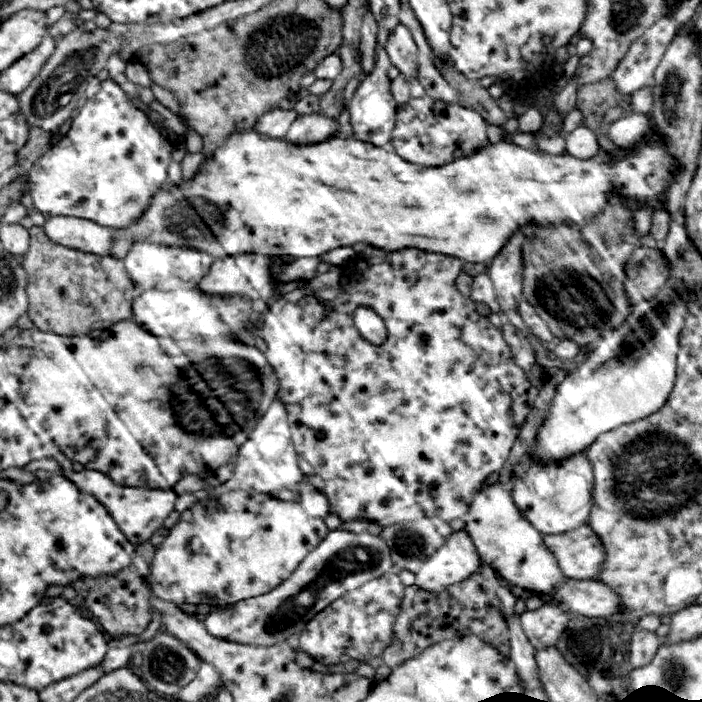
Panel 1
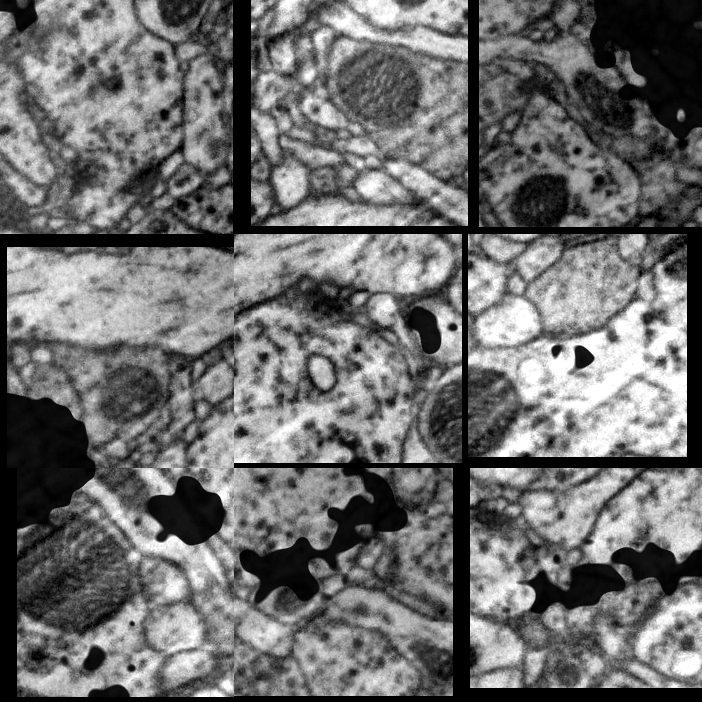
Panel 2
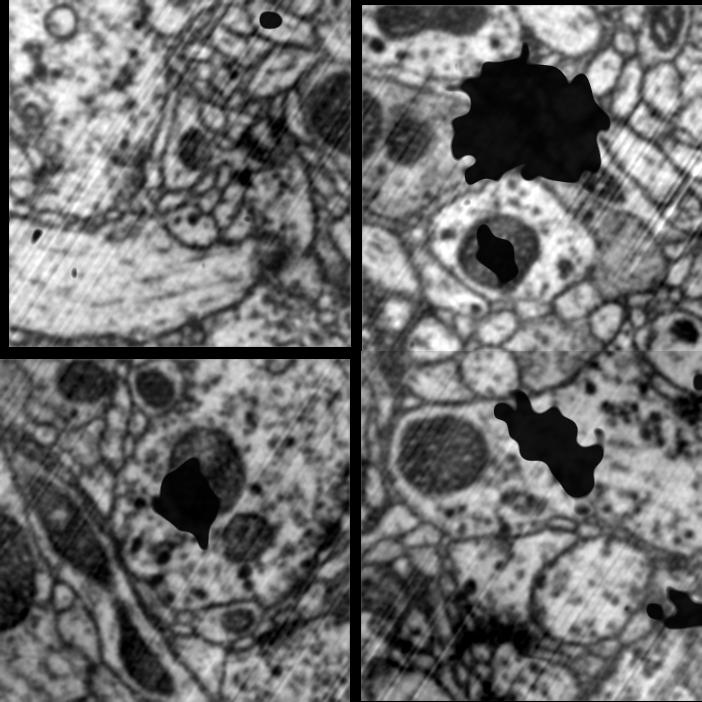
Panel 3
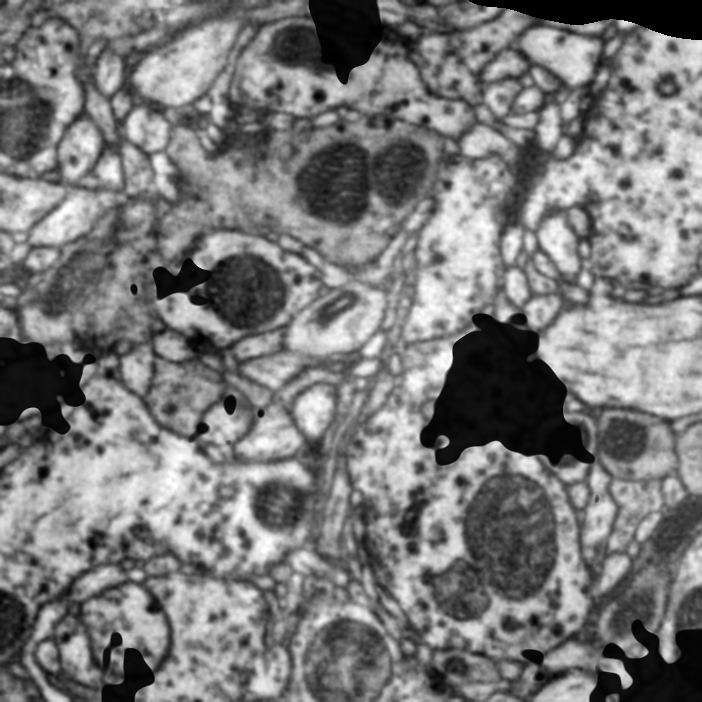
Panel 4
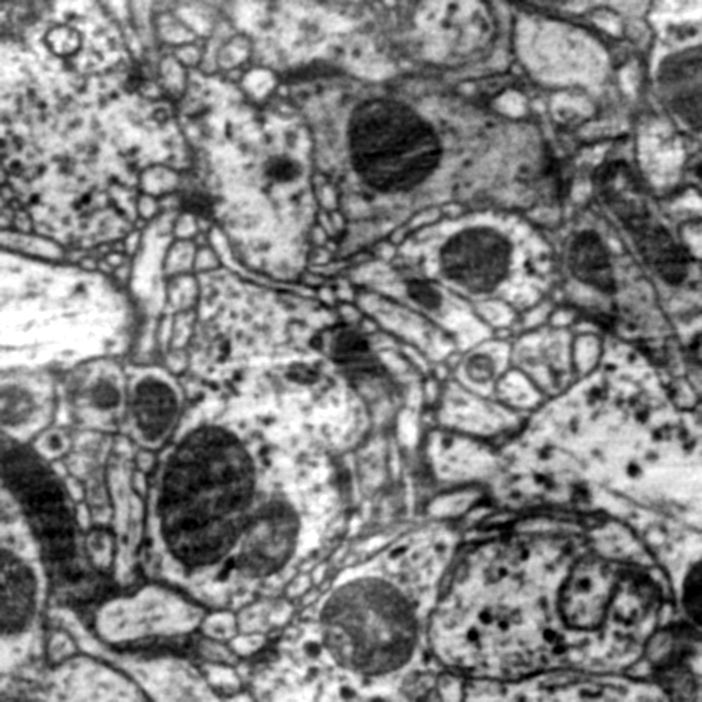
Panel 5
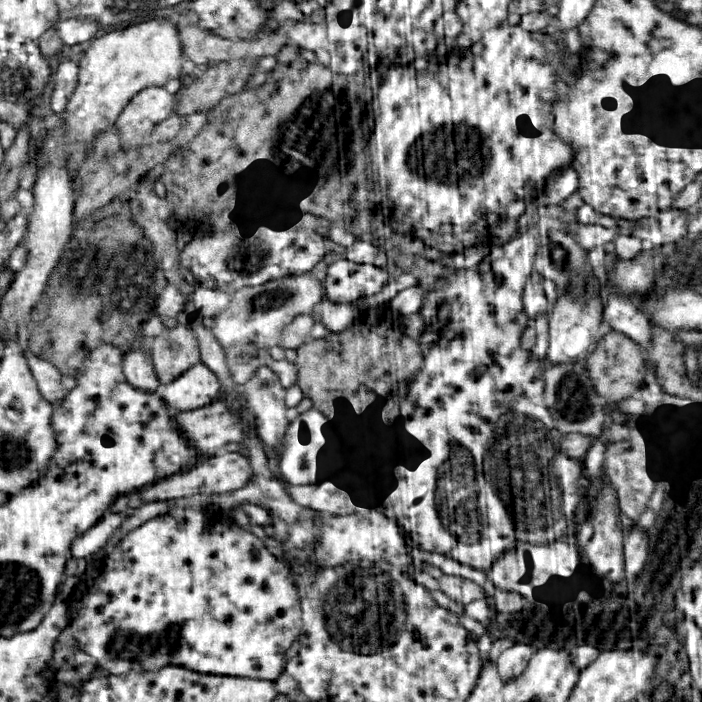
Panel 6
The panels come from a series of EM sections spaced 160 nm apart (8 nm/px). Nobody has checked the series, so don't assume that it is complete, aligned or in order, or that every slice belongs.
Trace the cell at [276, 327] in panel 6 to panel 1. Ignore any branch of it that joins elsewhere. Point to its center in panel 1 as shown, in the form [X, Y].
[310, 128]

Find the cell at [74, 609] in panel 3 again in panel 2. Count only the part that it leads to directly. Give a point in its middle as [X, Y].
[174, 628]

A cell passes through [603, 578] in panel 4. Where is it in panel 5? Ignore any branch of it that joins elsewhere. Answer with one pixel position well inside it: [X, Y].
[99, 543]

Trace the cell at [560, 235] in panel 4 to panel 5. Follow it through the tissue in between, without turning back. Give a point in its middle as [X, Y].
[149, 287]

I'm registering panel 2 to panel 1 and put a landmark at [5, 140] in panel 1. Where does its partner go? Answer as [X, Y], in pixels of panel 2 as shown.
[655, 135]

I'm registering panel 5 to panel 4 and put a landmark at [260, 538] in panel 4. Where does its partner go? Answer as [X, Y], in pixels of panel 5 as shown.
[460, 500]

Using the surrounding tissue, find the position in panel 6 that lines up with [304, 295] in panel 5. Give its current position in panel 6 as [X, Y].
[417, 276]

